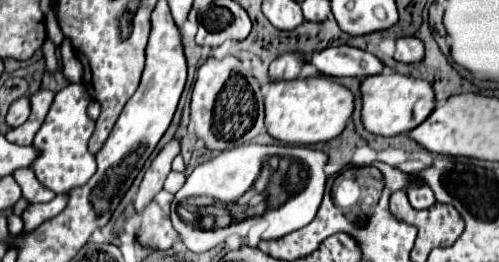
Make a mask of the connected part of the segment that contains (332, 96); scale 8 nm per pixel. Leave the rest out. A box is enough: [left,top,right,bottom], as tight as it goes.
[266,75,354,145]

